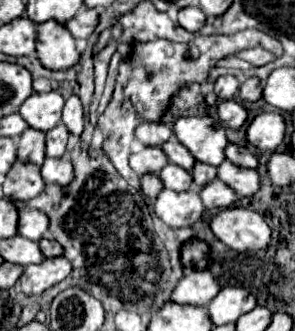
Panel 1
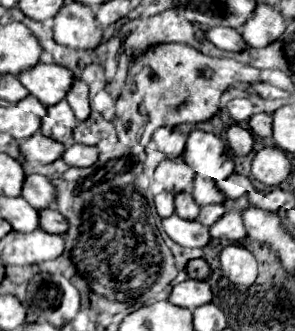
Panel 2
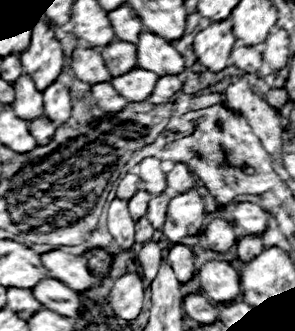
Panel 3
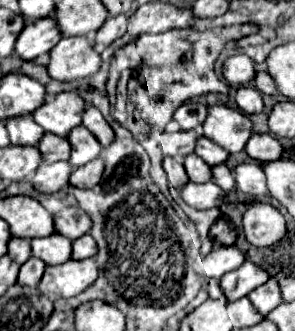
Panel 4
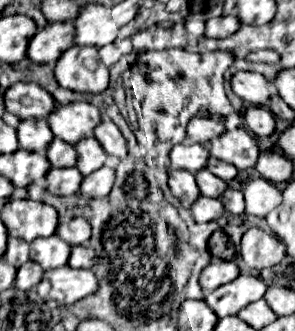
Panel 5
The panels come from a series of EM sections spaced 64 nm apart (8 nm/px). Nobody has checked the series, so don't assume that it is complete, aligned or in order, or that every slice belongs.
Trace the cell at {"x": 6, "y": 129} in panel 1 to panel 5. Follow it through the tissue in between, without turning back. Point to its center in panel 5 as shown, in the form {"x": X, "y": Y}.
{"x": 34, "y": 135}

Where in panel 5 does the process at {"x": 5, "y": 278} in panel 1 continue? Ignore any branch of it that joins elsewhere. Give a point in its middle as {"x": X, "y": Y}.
{"x": 28, "y": 276}

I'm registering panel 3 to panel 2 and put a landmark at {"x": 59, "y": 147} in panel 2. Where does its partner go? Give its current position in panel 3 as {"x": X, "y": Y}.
{"x": 100, "y": 71}

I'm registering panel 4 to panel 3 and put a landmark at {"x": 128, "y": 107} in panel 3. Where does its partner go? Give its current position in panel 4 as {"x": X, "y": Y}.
{"x": 98, "y": 159}

